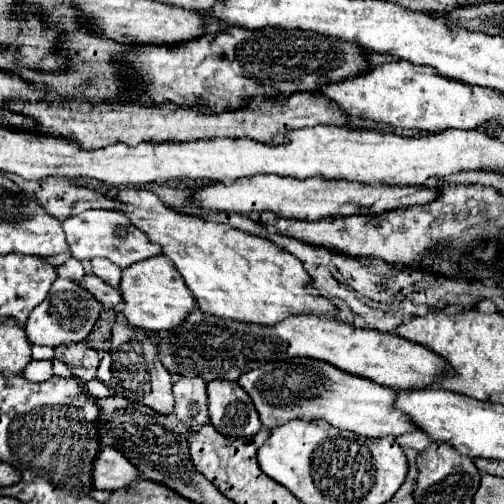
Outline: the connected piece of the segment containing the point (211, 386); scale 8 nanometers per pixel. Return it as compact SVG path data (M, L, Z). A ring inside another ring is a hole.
M231 381L207 383L209 421L215 431L225 437L251 437L261 429L257 411L249 403L249 395Z

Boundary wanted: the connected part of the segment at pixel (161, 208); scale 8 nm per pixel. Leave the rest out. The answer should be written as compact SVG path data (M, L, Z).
M97 187L97 191L119 201L123 205L119 211L129 219L129 225L143 231L151 243L163 247L165 257L173 261L203 313L261 325L273 325L287 315L301 313L335 317L335 307L327 299L309 293L309 275L305 275L299 259L269 239L175 211L153 191L105 187Z

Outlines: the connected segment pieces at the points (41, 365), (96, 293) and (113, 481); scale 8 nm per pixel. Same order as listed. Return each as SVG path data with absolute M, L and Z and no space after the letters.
M33 361L25 369L23 377L27 381L33 381L33 383L43 383L43 381L53 377L53 363L51 361Z
M85 275L81 279L81 287L87 289L103 307L115 307L121 303L121 295L115 287L109 287L105 283L101 283L101 279L97 279L95 275Z
M101 447L93 461L93 487L115 491L127 487L133 479L137 479L137 469L113 447Z

